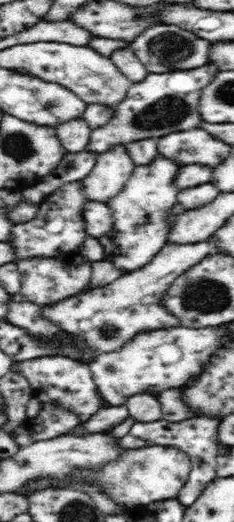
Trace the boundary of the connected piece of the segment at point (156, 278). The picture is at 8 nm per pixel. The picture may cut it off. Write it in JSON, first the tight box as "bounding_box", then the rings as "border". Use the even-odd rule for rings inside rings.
{"bounding_box":[43,239,218,353],"border":[[[208,239],[204,243],[166,243],[164,247],[144,267],[127,272],[112,285],[105,285],[78,293],[52,305],[43,306],[44,319],[52,321],[60,330],[80,335],[96,353],[114,353],[120,351],[126,343],[140,333],[180,327],[180,321],[173,317],[161,304],[161,297],[169,285],[192,264],[199,262],[205,255],[218,254],[217,239]]]}

